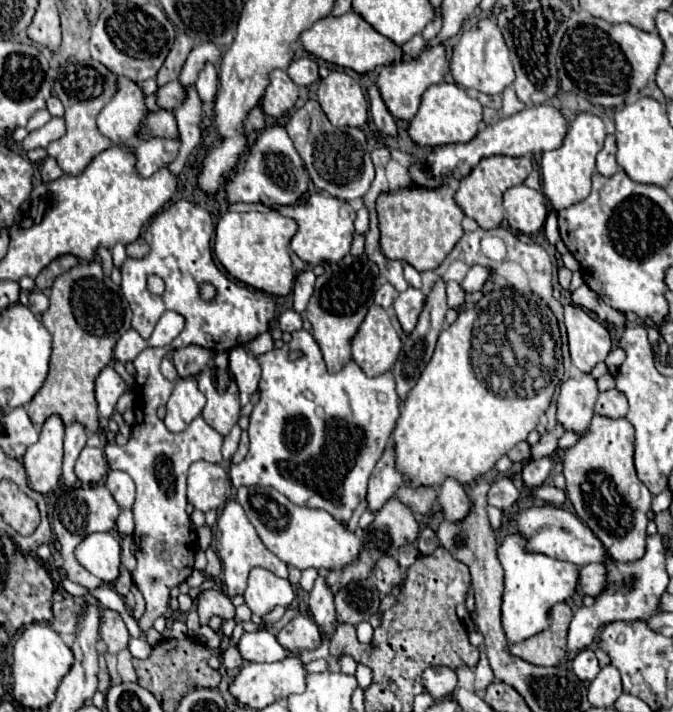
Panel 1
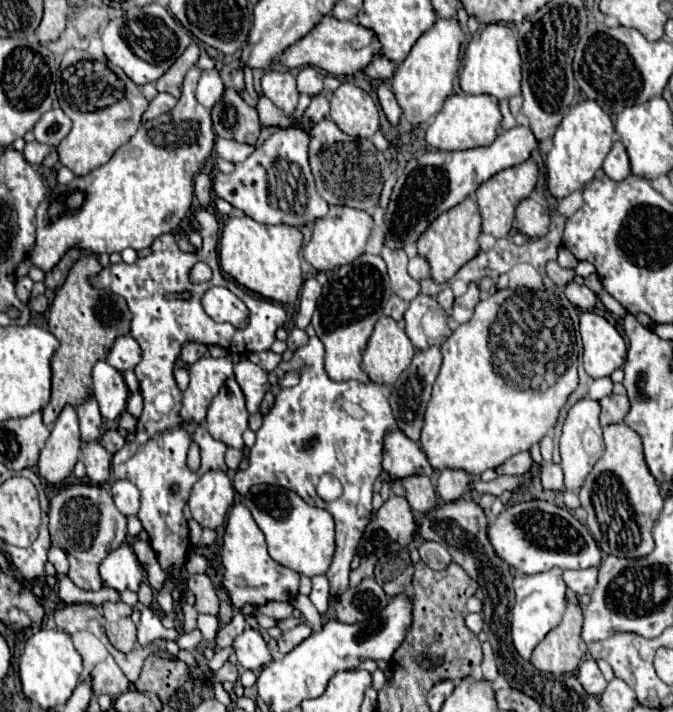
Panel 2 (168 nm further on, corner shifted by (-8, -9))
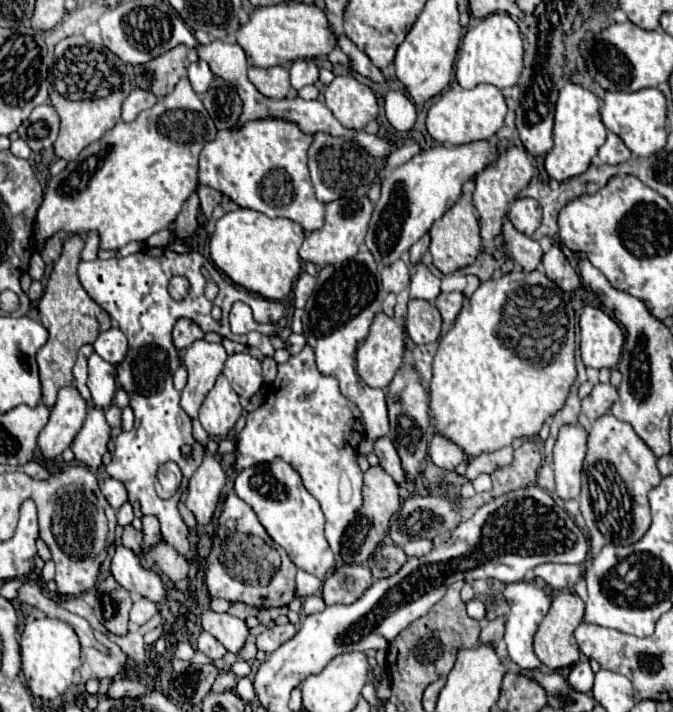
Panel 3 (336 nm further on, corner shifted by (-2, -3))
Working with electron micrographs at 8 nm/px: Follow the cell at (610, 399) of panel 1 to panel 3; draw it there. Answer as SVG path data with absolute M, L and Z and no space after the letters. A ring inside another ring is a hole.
M596 383L592 393L582 399L582 413L586 419L596 421L610 411L614 401L618 401L618 391L610 383Z

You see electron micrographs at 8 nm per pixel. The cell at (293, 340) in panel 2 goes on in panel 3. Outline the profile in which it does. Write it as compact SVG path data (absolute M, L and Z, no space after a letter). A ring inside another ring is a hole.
M290 333L290 337L286 339L286 349L288 349L288 353L290 353L290 355L294 355L294 353L302 351L302 347L304 347L304 345L306 345L306 339L304 339L304 335Z

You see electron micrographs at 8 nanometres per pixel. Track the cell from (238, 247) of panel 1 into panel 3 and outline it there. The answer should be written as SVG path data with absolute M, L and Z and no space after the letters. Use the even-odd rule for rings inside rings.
M236 209L216 221L216 231L210 237L210 257L212 257L214 265L220 271L224 271L236 285L242 285L244 289L258 293L266 299L280 301L280 299L288 297L294 281L298 279L298 275L302 271L302 263L298 257L298 249L300 249L302 241L304 241L304 229L290 219L280 219L280 217L270 219L264 213L258 213L252 209Z

